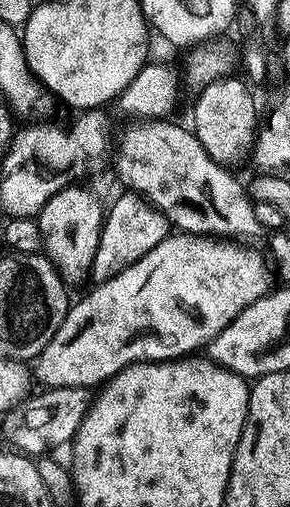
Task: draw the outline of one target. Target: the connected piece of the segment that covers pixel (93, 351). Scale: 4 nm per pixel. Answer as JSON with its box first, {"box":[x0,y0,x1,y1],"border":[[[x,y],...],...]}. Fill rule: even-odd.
{"box":[32,233,272,389],"border":[[[170,233],[167,234],[166,239],[164,241],[160,241],[160,245],[156,245],[156,249],[152,249],[148,253],[144,253],[144,257],[140,257],[140,261],[136,261],[132,265],[128,265],[128,269],[124,269],[120,273],[116,273],[116,277],[112,277],[108,281],[104,281],[103,283],[99,283],[97,285],[91,286],[91,291],[87,293],[86,296],[83,297],[79,303],[75,302],[73,306],[71,306],[70,310],[66,312],[66,316],[64,317],[64,321],[60,325],[60,329],[56,329],[56,333],[52,337],[52,341],[48,341],[48,345],[44,345],[44,349],[38,354],[38,358],[33,360],[32,363],[32,375],[35,380],[38,379],[43,384],[41,385],[43,388],[49,389],[51,387],[89,387],[91,389],[97,388],[97,383],[99,385],[105,384],[107,381],[114,378],[115,375],[118,374],[119,371],[122,371],[126,367],[129,367],[131,363],[144,363],[147,361],[176,361],[179,360],[181,357],[189,356],[191,353],[189,351],[194,351],[197,347],[205,348],[214,338],[217,337],[225,327],[228,326],[231,321],[241,313],[244,308],[248,305],[252,305],[252,301],[256,301],[261,295],[266,294],[267,291],[271,290],[272,283],[270,283],[269,279],[266,277],[266,269],[262,265],[262,259],[260,256],[250,253],[248,251],[244,251],[242,248],[237,247],[237,242],[234,241],[219,241],[217,238],[214,237],[203,237],[201,234],[198,233]]]}

